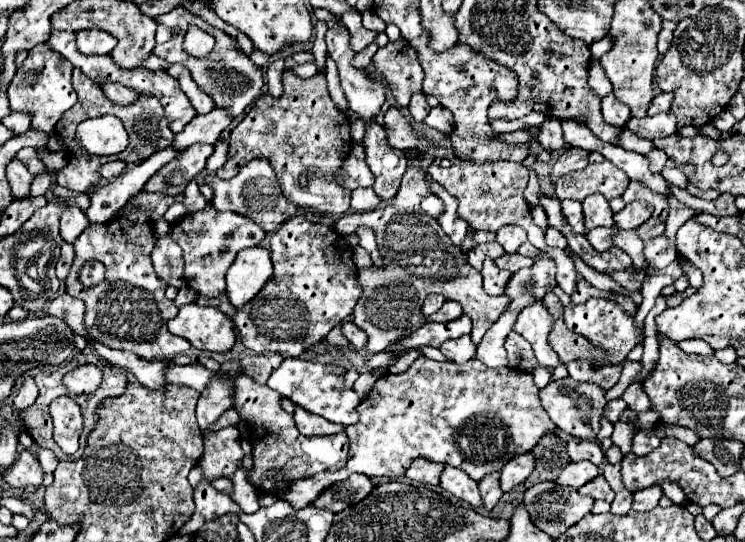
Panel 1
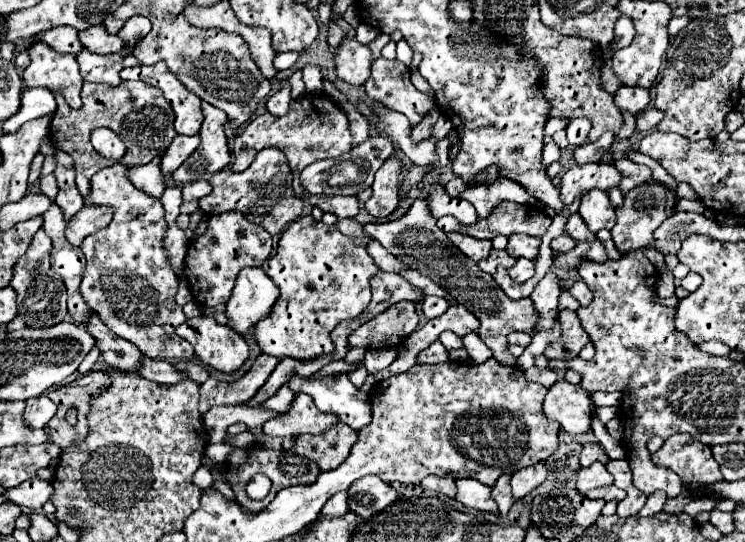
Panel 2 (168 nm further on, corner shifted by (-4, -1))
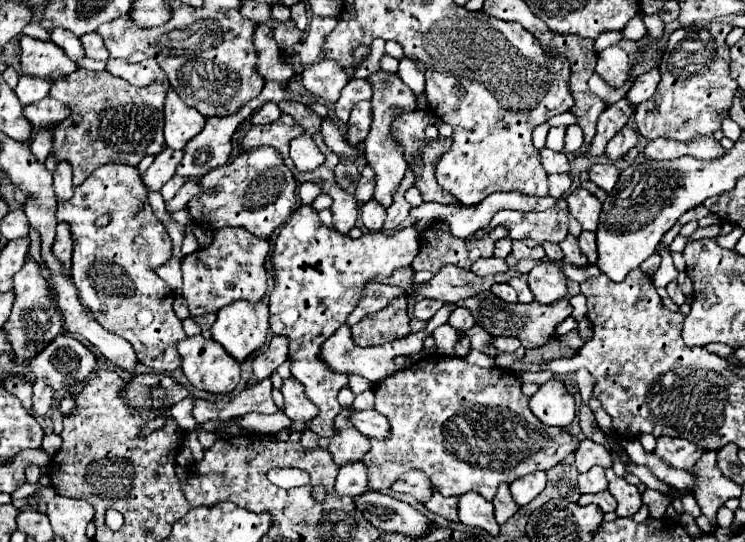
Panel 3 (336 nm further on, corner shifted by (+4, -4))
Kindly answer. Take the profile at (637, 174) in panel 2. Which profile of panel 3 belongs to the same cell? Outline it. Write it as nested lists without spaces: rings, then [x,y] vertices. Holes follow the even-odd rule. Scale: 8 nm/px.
[[[592,164],[588,168],[588,176],[598,188],[610,192],[618,180],[618,170],[614,164]]]

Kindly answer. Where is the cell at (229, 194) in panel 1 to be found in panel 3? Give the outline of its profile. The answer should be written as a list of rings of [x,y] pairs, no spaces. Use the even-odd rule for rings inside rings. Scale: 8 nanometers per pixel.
[[[252,148],[242,152],[230,164],[224,164],[204,178],[200,178],[200,196],[188,202],[188,212],[198,226],[218,230],[226,226],[246,228],[248,232],[268,238],[278,226],[282,226],[296,208],[296,180],[294,174],[284,164],[282,156],[270,148]],[[216,188],[216,194],[206,194],[204,190]]]

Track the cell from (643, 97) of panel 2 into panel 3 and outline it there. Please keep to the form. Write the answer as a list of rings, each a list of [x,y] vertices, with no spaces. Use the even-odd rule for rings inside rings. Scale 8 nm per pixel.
[[[658,66],[652,68],[650,72],[638,76],[638,78],[634,80],[632,88],[628,90],[630,102],[632,102],[632,104],[640,104],[640,102],[652,98],[652,94],[654,94],[658,82],[660,82],[660,70],[658,70]]]

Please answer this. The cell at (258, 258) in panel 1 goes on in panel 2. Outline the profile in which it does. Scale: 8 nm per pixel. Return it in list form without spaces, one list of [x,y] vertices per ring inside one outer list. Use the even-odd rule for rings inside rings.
[[[244,267],[236,277],[232,297],[226,303],[228,325],[244,335],[270,313],[276,299],[278,285],[266,275],[264,267]]]

